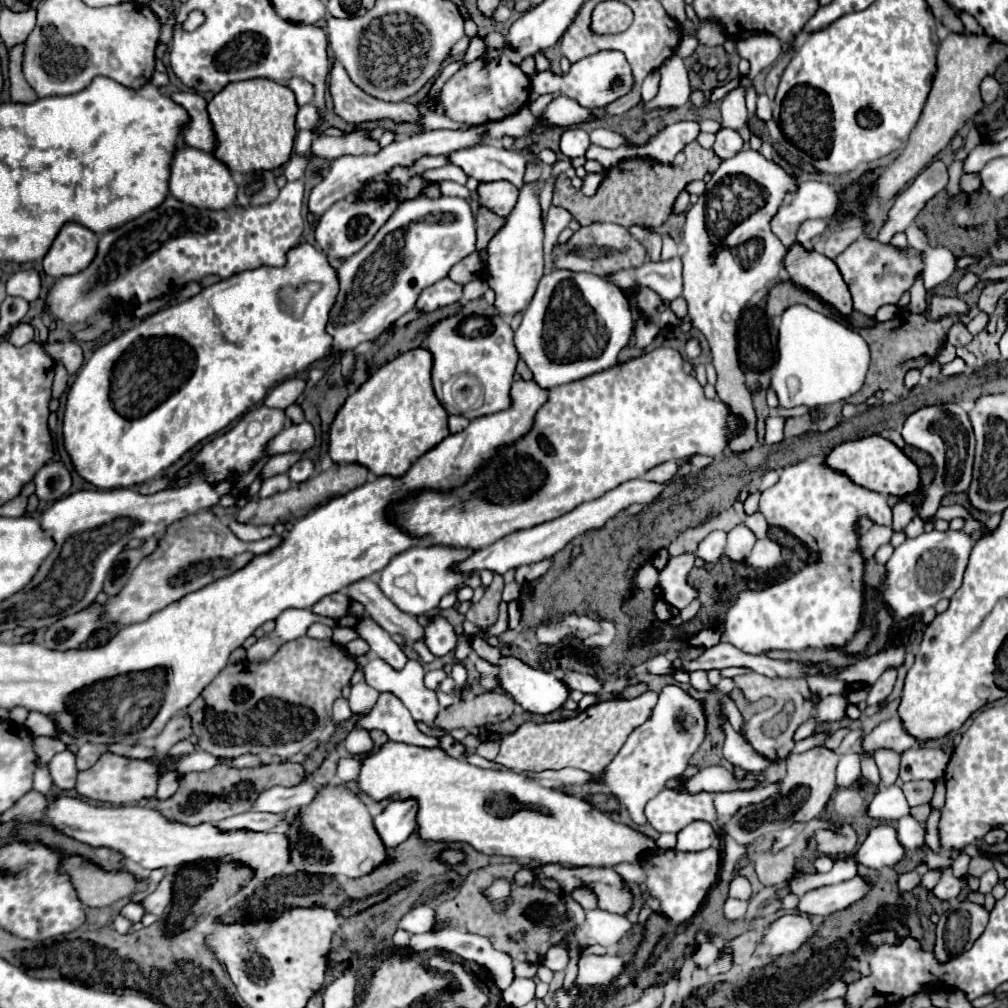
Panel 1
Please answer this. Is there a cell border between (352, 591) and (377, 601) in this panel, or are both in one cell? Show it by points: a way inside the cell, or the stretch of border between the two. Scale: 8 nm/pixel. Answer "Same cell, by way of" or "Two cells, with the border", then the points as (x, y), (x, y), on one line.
Same cell, by way of (368, 589)

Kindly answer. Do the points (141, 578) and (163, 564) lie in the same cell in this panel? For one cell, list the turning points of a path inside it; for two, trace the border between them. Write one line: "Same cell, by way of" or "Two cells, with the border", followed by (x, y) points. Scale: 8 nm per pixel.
Same cell, by way of (150, 569)

